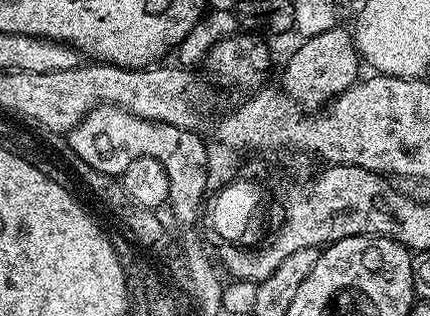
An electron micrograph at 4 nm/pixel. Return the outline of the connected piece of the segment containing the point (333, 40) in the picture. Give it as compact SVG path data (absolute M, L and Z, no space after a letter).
M334 29L319 33L319 37L298 42L293 56L285 63L285 72L281 75L280 90L289 95L305 109L324 108L332 99L337 98L354 83L358 82L357 70L363 67L357 54L357 45L352 34L347 30Z

